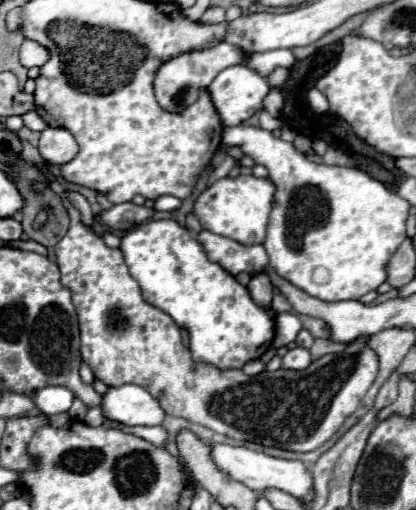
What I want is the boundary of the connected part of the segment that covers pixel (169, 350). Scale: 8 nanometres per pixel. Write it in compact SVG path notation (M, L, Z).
M50 182L50 188L62 198L62 204L66 206L66 212L70 216L70 228L66 232L66 236L56 244L56 260L58 260L58 268L60 268L60 274L62 274L62 284L72 292L72 304L76 306L76 312L78 312L78 322L80 322L80 338L82 338L82 348L80 348L80 354L82 354L82 360L90 364L94 376L98 380L102 380L104 384L108 386L122 386L122 384L138 384L142 388L146 388L150 394L154 394L154 398L158 398L158 402L162 402L162 408L166 410L166 414L172 414L172 416L180 416L180 418L186 418L190 422L196 422L196 424L202 424L218 434L224 434L224 436L230 436L238 442L258 442L262 446L274 446L274 448L282 448L282 450L294 450L294 452L310 452L310 450L316 450L320 448L326 440L330 440L344 424L344 420L358 408L360 400L364 398L364 394L368 392L368 388L372 386L376 374L378 374L378 356L374 354L374 350L370 350L366 338L358 338L354 340L352 344L348 344L344 348L344 352L340 354L328 354L328 356L322 356L318 360L314 360L306 370L276 370L276 372L260 372L256 376L246 376L242 370L218 370L216 366L210 366L206 362L200 362L200 364L194 364L192 360L192 354L190 350L184 346L182 342L182 332L180 328L176 326L176 322L162 310L158 310L156 306L150 306L142 294L140 294L140 288L138 288L138 282L130 276L128 272L128 266L124 262L124 256L122 256L122 250L120 248L108 248L104 244L104 240L94 234L92 230L88 230L84 224L80 224L80 210L70 202L70 198L66 196L66 190L58 184L58 182Z

